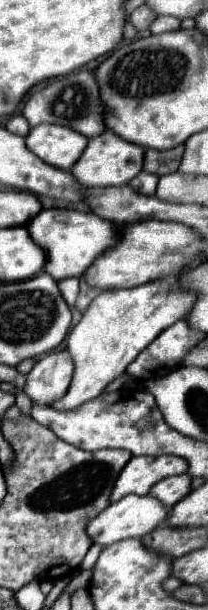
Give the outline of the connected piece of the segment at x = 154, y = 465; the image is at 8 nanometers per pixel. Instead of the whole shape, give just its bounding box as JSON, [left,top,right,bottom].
[111,456,187,502]

